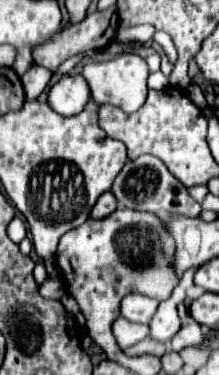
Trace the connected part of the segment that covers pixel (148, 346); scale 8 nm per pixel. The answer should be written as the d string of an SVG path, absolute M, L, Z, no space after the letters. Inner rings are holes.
M146 337L144 341L124 349L128 355L142 355L142 353L150 353L150 355L158 355L162 357L166 353L166 343L160 343L160 341L154 341L152 337Z

